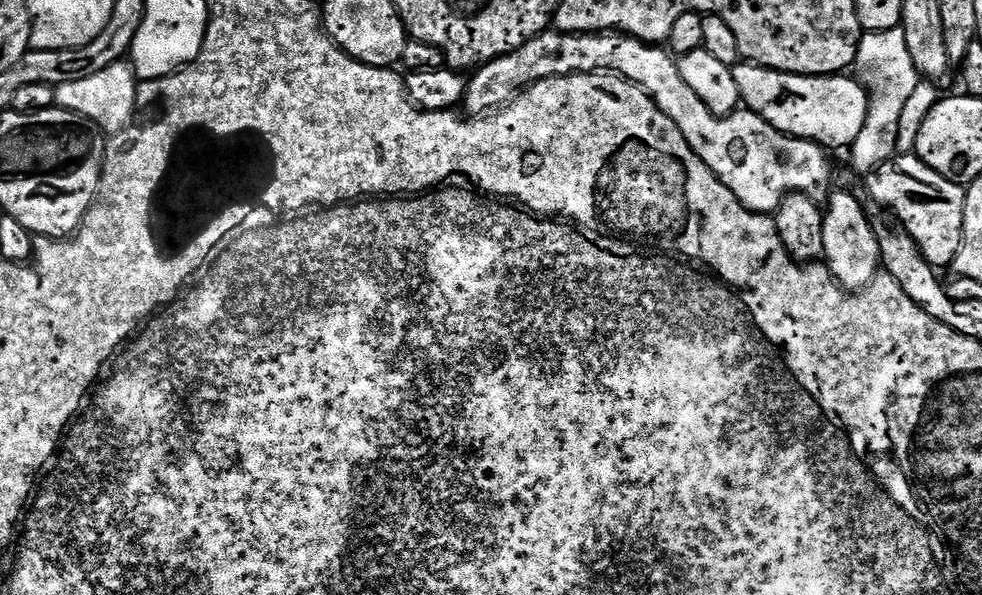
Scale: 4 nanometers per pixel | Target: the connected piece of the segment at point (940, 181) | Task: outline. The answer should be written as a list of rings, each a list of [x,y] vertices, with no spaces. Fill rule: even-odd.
[[[896,154],[866,176],[868,192],[879,207],[889,211],[914,238],[933,269],[947,269],[958,254],[964,229],[965,185],[942,178],[914,154]]]

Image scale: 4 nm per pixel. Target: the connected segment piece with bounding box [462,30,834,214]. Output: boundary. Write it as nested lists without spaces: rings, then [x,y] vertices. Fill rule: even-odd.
[[[549,30],[538,34],[530,38],[530,42],[526,42],[518,50],[489,60],[487,64],[479,65],[471,73],[472,80],[470,76],[467,81],[462,108],[465,108],[463,111],[469,117],[486,116],[503,108],[524,89],[538,83],[539,80],[549,80],[555,76],[577,76],[580,72],[619,74],[631,84],[637,84],[658,106],[658,110],[662,110],[662,114],[670,117],[674,126],[682,130],[682,138],[686,138],[690,150],[694,150],[694,154],[702,158],[704,165],[732,191],[734,198],[738,198],[738,202],[742,202],[742,206],[752,212],[775,213],[781,200],[789,196],[791,192],[805,192],[809,198],[820,202],[833,191],[829,153],[819,144],[815,144],[812,140],[799,140],[797,136],[787,136],[784,132],[774,130],[774,126],[767,124],[757,112],[737,110],[731,112],[729,116],[715,116],[706,106],[706,102],[702,102],[702,98],[698,98],[698,94],[694,94],[690,86],[686,86],[686,81],[680,73],[679,63],[663,47],[646,44],[642,40],[635,40],[632,36],[559,30]]]

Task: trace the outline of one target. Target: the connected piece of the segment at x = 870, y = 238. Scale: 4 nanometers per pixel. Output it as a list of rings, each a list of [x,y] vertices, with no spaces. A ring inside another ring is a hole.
[[[836,190],[827,197],[822,242],[824,243],[823,259],[831,270],[833,278],[845,290],[865,288],[881,267],[878,238],[872,229],[871,220],[868,219],[865,205],[860,205],[848,192]]]

